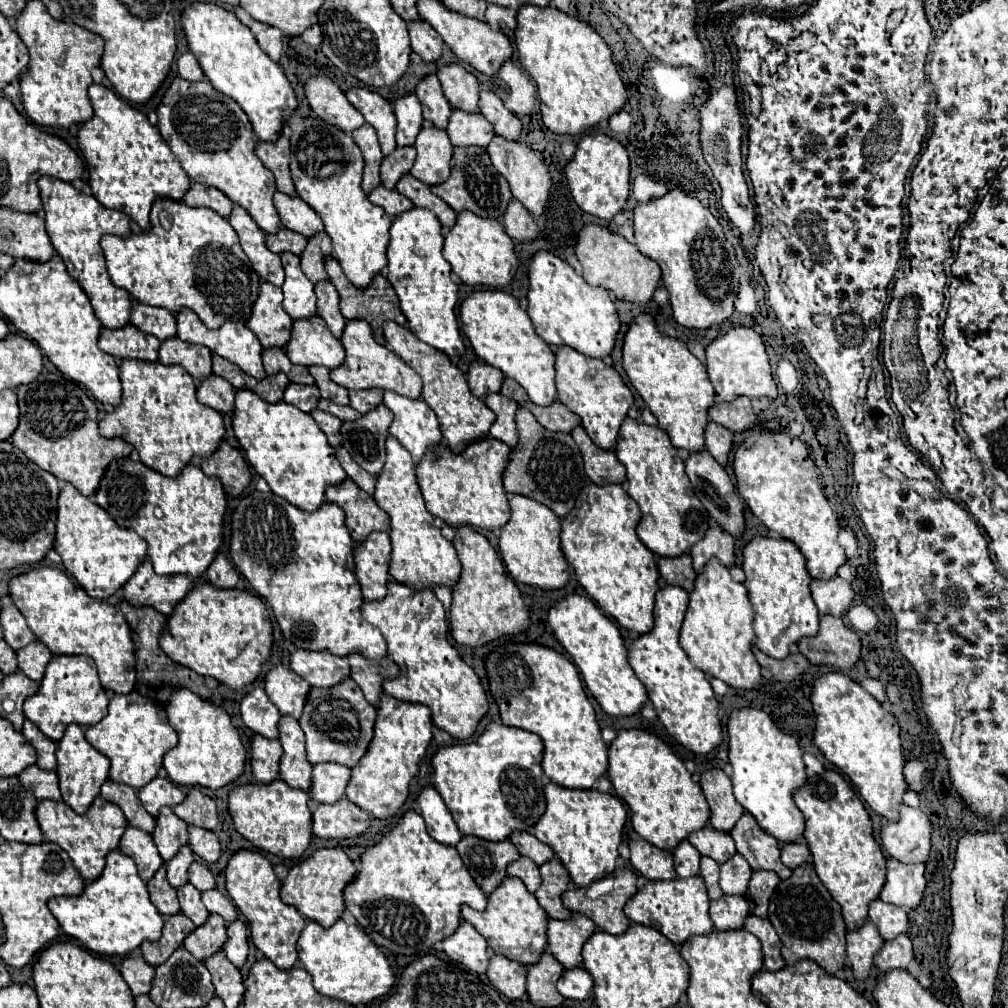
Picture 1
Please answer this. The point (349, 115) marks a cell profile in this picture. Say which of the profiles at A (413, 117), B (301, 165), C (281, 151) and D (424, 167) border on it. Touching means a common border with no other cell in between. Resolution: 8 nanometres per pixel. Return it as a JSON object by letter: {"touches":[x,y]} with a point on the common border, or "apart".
{"A":"apart","B":{"touches":[330,124]},"C":"apart","D":"apart"}

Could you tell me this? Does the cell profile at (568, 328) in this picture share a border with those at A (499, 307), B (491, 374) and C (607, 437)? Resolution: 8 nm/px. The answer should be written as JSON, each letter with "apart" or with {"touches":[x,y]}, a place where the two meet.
{"A":{"touches":[536,332]},"B":"apart","C":{"touches":[579,352]}}

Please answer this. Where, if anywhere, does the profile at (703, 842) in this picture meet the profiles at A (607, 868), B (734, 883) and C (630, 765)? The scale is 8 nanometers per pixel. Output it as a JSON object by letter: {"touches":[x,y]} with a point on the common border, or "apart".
{"A":"apart","B":{"touches":[728,859]},"C":{"touches":[696,830]}}

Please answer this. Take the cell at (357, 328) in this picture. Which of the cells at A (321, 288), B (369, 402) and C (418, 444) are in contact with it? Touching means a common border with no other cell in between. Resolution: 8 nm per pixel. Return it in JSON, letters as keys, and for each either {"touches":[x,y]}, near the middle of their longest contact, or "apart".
{"A":{"touches":[343,330]},"B":{"touches":[367,388]},"C":{"touches":[402,394]}}

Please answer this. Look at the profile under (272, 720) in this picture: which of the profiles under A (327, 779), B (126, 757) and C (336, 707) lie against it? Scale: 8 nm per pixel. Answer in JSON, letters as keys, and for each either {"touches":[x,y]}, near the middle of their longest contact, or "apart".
{"A":"apart","B":"apart","C":"apart"}

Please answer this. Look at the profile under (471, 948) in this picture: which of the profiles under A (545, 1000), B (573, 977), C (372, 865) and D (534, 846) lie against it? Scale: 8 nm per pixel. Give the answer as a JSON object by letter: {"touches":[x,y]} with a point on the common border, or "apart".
{"A":"apart","B":"apart","C":{"touches":[453,932]},"D":"apart"}

